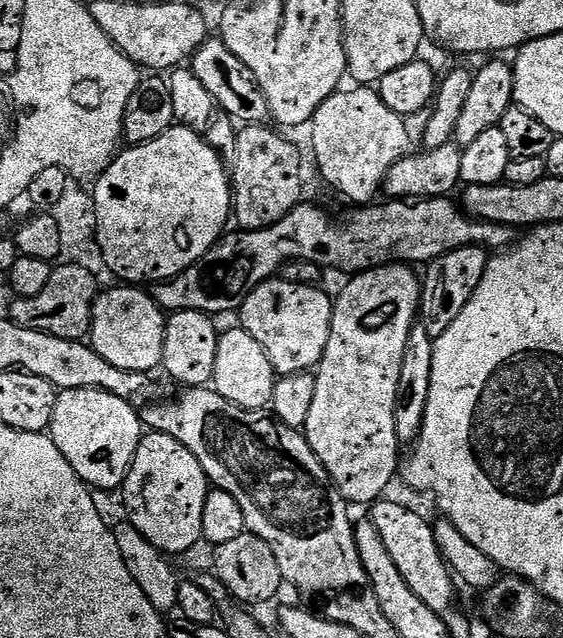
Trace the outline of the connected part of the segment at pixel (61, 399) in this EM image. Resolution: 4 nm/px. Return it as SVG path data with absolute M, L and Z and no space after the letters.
M64 390L59 393L48 431L50 439L56 448L60 448L64 460L68 460L86 485L95 491L117 491L132 468L136 448L144 437L142 419L134 408L107 390Z

